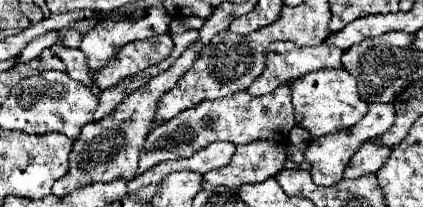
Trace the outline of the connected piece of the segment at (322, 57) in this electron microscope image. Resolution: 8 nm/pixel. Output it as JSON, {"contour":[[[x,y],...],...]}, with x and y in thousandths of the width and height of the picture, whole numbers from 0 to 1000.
{"contour":[[[655,198],[631,246],[631,324],[626,324],[626,343],[603,382],[603,401],[593,401],[593,420],[584,440],[598,469],[612,469],[612,459],[631,459],[631,449],[650,440],[664,401],[678,401],[683,382],[707,382],[707,372],[716,372],[716,362],[726,362],[735,343],[754,343],[754,333],[773,333],[773,324],[806,333],[811,324],[806,256],[811,256],[806,237],[773,227],[768,208],[759,208],[749,227],[697,227],[693,208]]]}

